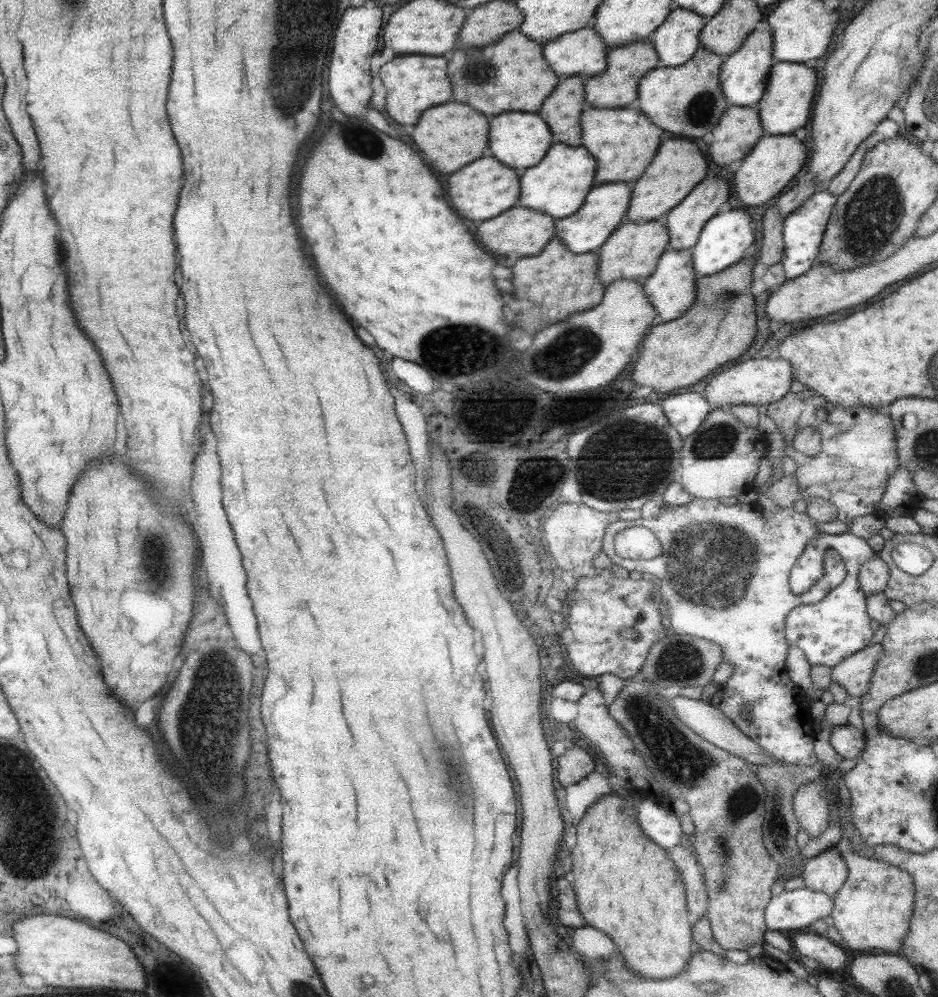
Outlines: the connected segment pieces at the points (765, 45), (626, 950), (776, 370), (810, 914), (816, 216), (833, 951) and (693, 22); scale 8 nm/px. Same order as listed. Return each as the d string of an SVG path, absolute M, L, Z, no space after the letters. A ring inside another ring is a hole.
M753 30L742 47L724 60L720 80L730 106L756 106L764 96L771 68L776 63L771 30Z
M610 791L610 794L601 796L600 800L596 800L594 804L590 805L590 808L586 810L576 827L577 843L571 854L573 858L573 869L570 870L569 877L571 878L577 896L579 911L586 919L587 924L605 932L615 942L620 954L625 958L625 963L628 965L628 968L639 975L651 979L665 979L685 971L687 969L688 959L694 953L690 947L690 944L694 941L693 927L688 920L689 912L685 884L669 852L661 846L658 846L658 844L639 827L637 810L635 804L632 804L632 799L624 799L624 797Z
M752 358L732 366L719 374L712 375L704 390L706 400L714 404L716 409L726 409L736 404L769 405L780 400L789 390L793 380L792 367L787 360L768 358Z
M796 888L772 897L765 908L767 930L808 928L816 920L831 916L835 900L826 893Z
M819 189L808 200L805 200L802 206L799 206L784 219L783 241L785 249L780 263L784 267L787 279L802 276L816 264L819 244L822 242L827 222L835 209L836 201L837 196L835 194Z
M801 931L796 933L792 940L802 956L813 958L828 969L842 970L848 962L842 944L837 944L825 934Z
M674 7L655 30L650 41L658 53L661 66L686 64L701 48L700 33L706 24L701 14L687 8Z

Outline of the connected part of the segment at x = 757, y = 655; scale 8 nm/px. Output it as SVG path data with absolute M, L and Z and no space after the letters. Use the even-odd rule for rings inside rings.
M694 499L692 502L683 504L683 505L666 505L662 513L658 514L657 518L651 520L644 520L640 518L639 520L624 521L619 519L618 521L609 524L608 529L606 530L606 535L604 535L603 540L603 551L602 557L604 557L607 562L610 564L617 564L626 568L629 572L634 572L637 570L640 573L649 572L653 574L655 578L660 578L662 580L662 600L666 600L667 606L662 606L662 610L669 610L671 617L667 621L667 626L669 631L673 634L688 634L690 636L695 636L696 638L706 639L716 644L719 644L723 650L723 661L730 662L734 667L734 672L732 676L725 682L724 685L719 685L718 691L713 695L711 703L719 708L730 720L734 723L743 733L746 733L747 737L750 737L752 740L755 740L767 753L770 753L774 756L774 760L783 761L786 763L798 765L798 766L814 766L819 762L819 758L814 752L814 743L815 737L818 734L814 731L814 725L817 722L815 716L811 713L811 703L812 700L807 696L807 693L804 690L800 690L797 684L792 682L790 676L788 676L786 668L786 660L788 656L789 643L787 636L785 635L785 620L786 615L790 610L795 606L803 604L814 604L822 600L828 593L830 593L836 586L842 584L847 575L847 570L845 567L845 562L842 560L842 557L836 556L836 552L832 554L826 554L826 560L824 560L824 578L820 578L814 586L810 588L807 592L800 594L800 596L792 593L790 591L789 576L791 568L795 565L795 562L802 556L806 548L806 544L810 539L818 538L822 531L820 531L819 524L808 516L806 513L801 513L794 511L793 508L779 508L775 512L770 512L766 510L760 502L755 502L751 504L738 503L736 505L725 506L724 504L718 504L719 500L698 500ZM632 526L644 526L649 530L654 532L654 535L661 542L662 554L660 556L650 559L650 560L630 560L618 557L616 550L614 548L615 537L618 532L623 529L632 527ZM745 706L749 706L749 717L745 721L742 717L742 710Z

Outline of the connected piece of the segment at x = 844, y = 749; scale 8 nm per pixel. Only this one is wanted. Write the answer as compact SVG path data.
M836 725L832 729L829 741L841 758L852 760L863 751L868 737L865 731L854 725Z

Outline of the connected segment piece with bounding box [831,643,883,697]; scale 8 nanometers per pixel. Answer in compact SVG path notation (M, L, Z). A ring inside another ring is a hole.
M882 643L866 645L866 648L834 666L831 680L842 685L850 696L864 696L869 691L882 650Z

